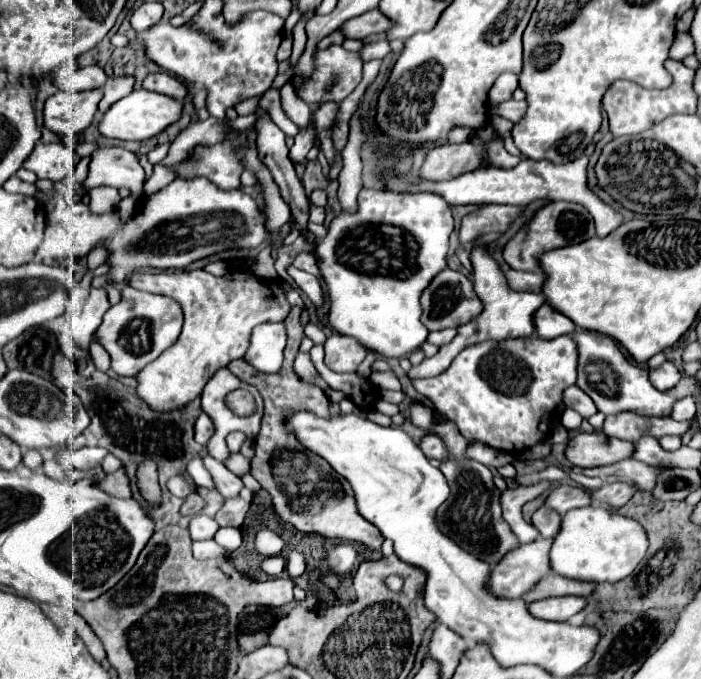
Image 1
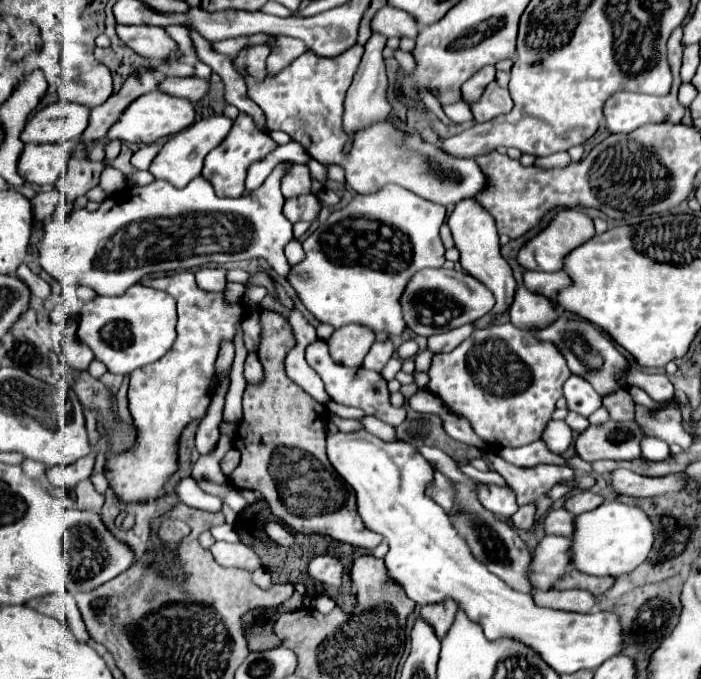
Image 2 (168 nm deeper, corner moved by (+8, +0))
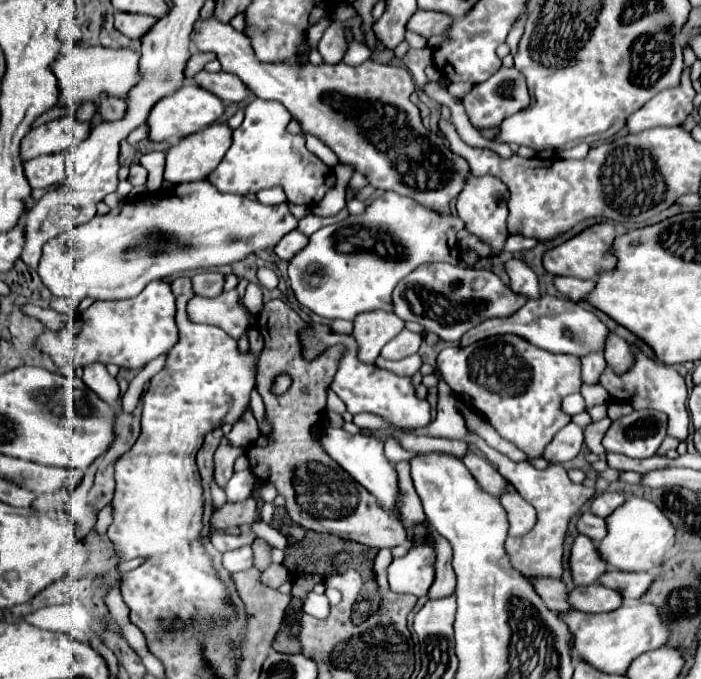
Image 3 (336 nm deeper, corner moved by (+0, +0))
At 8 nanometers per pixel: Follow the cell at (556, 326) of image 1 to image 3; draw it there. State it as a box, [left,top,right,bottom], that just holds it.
[506,260,540,300]

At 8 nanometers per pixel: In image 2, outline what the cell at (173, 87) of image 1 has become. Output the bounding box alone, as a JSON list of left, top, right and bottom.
[160,76,212,102]

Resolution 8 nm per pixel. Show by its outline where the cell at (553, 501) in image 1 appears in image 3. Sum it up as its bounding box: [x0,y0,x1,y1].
[590,492,626,516]

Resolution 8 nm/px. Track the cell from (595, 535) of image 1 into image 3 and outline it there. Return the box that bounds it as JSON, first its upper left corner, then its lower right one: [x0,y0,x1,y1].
[596,498,674,572]

